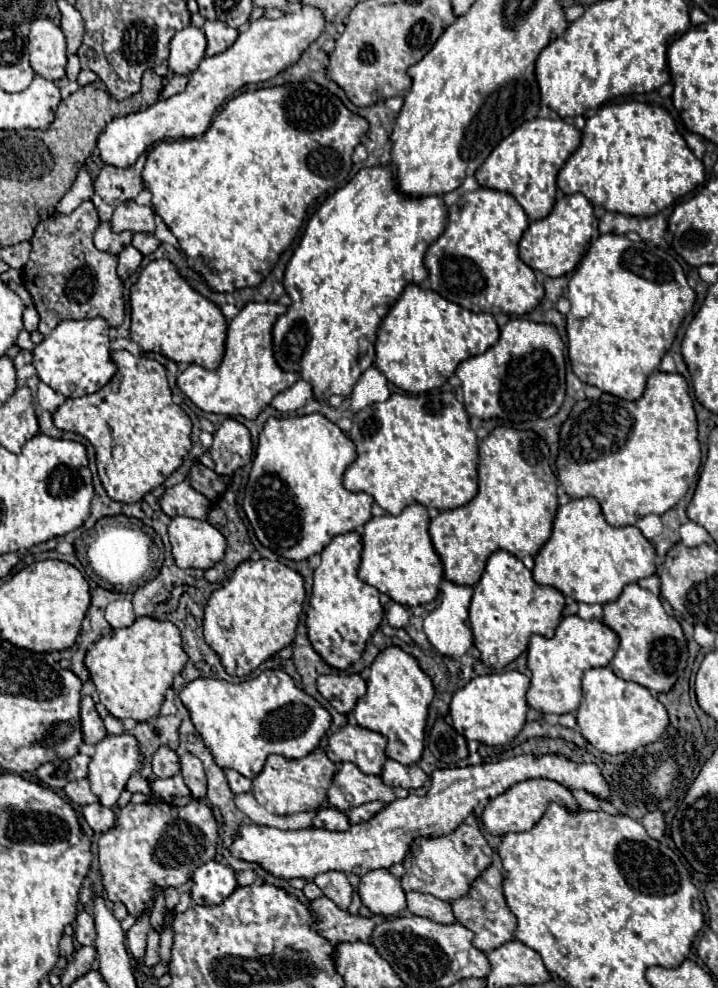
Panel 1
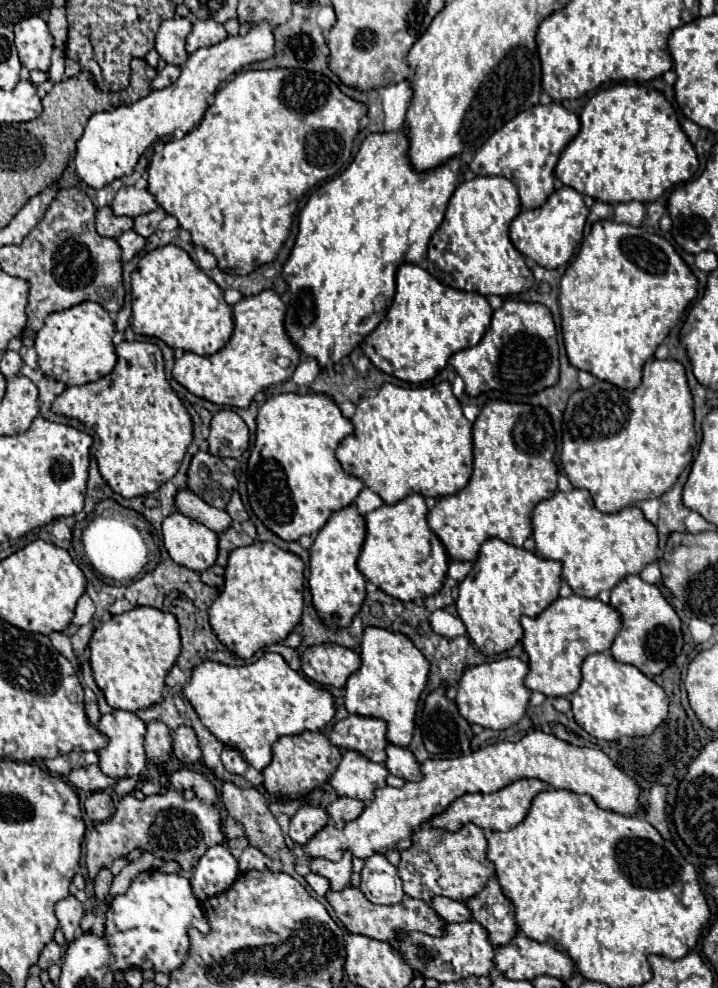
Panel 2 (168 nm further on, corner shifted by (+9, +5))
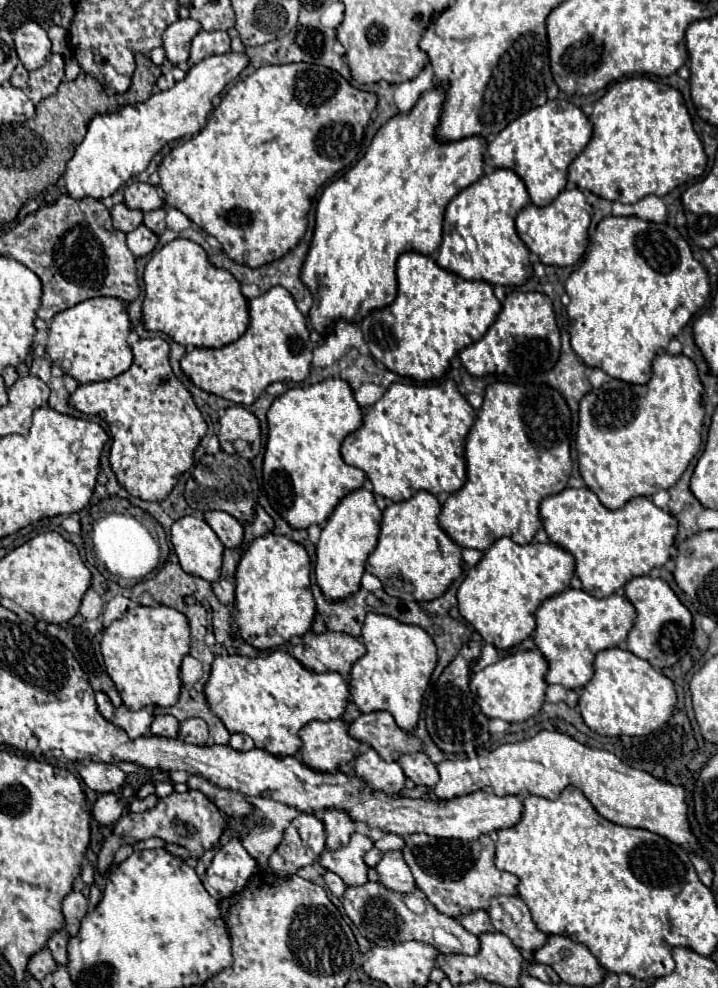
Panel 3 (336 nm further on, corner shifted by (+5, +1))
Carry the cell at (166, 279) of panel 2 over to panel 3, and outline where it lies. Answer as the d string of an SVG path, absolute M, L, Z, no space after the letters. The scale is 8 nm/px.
M188 239L166 243L146 263L144 293L146 331L162 331L184 347L218 349L236 341L248 327L248 301L240 293L240 283L228 271L210 265L206 251Z

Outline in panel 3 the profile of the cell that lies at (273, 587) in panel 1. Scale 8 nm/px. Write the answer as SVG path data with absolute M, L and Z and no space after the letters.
M264 535L258 537L250 543L250 547L246 549L246 553L242 555L238 569L236 569L236 601L234 601L234 623L236 623L236 631L242 637L242 641L246 641L248 645L260 649L260 651L268 651L274 647L280 647L284 643L290 641L290 637L294 635L304 635L306 631L310 631L312 621L314 621L314 613L316 613L316 605L312 599L312 591L310 591L310 559L308 553L302 545L286 539L284 535Z

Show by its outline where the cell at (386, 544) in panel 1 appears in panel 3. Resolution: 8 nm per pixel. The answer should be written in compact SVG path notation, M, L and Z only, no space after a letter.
M418 491L412 499L384 509L378 545L366 561L366 571L380 579L388 595L404 601L432 601L460 577L462 549L438 527L438 513L438 499L428 491Z

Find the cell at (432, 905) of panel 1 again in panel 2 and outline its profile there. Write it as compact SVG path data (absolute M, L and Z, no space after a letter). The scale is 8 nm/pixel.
M434 897L430 901L430 905L434 907L434 911L446 923L464 923L464 921L470 921L472 919L470 909L462 901L454 901L454 899L448 899L448 897Z

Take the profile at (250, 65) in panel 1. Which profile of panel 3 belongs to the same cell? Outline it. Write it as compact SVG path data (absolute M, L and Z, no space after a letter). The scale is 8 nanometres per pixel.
M244 51L210 55L196 63L172 89L158 91L148 101L136 103L134 107L128 105L110 115L96 115L88 125L84 141L76 147L74 157L66 165L64 179L68 195L74 199L104 199L116 193L130 177L140 175L166 143L182 139L184 135L196 135L206 125L206 115L212 111L212 99L218 97L248 63L250 57Z

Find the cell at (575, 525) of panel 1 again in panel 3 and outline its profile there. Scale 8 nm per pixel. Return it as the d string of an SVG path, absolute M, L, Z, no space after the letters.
M566 487L564 491L546 497L540 503L540 517L548 539L566 549L576 561L576 575L582 581L582 589L592 597L610 597L618 589L622 589L630 579L648 575L654 567L662 567L670 559L670 547L676 537L676 519L668 515L668 511L658 509L650 499L636 497L630 499L622 509L610 511L606 509L600 499L590 489L572 489Z

